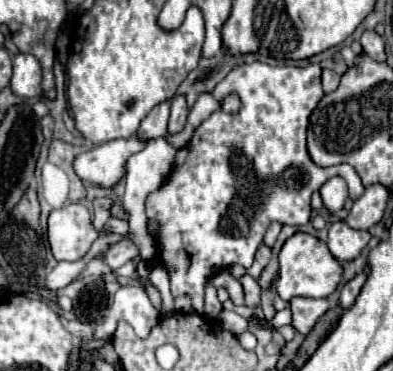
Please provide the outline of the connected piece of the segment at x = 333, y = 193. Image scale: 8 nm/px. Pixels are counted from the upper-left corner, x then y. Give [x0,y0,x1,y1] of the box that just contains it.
[320,176,348,212]

